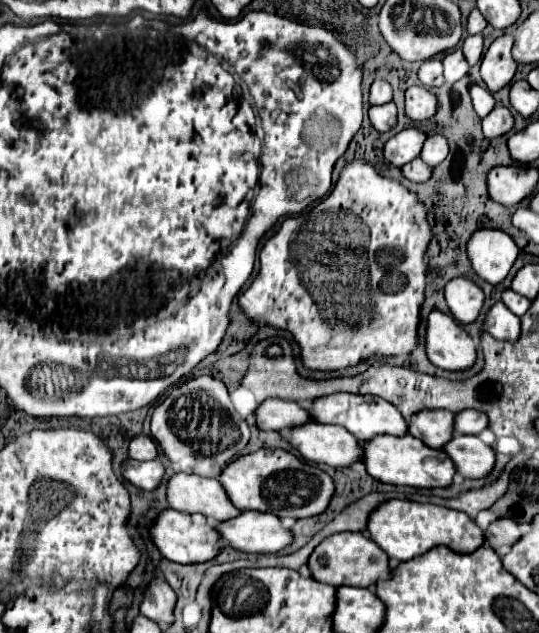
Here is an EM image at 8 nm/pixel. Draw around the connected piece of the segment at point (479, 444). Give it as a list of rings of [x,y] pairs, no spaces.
[[[457,435],[443,449],[457,465],[457,473],[467,479],[481,479],[495,467],[495,451],[479,437]]]

